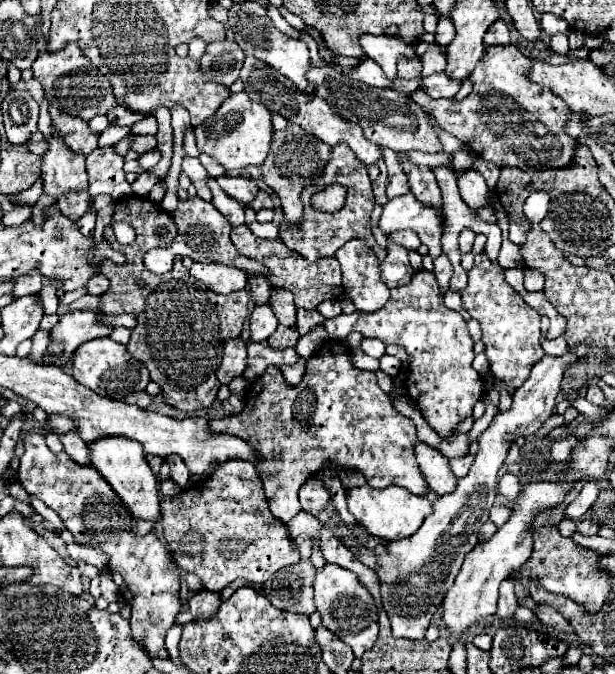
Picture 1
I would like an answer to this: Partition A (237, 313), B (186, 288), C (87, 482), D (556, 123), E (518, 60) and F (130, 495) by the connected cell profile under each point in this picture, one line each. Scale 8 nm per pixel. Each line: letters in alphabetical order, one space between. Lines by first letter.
A B
C
D E
F

